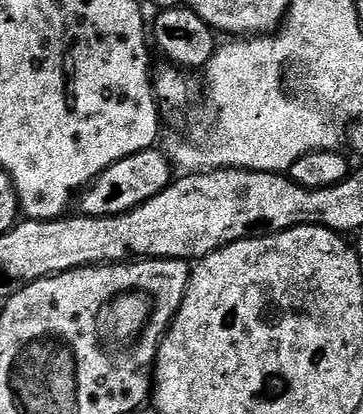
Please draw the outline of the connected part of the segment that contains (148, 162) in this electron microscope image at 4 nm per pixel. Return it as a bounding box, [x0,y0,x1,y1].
[77,147,173,216]

